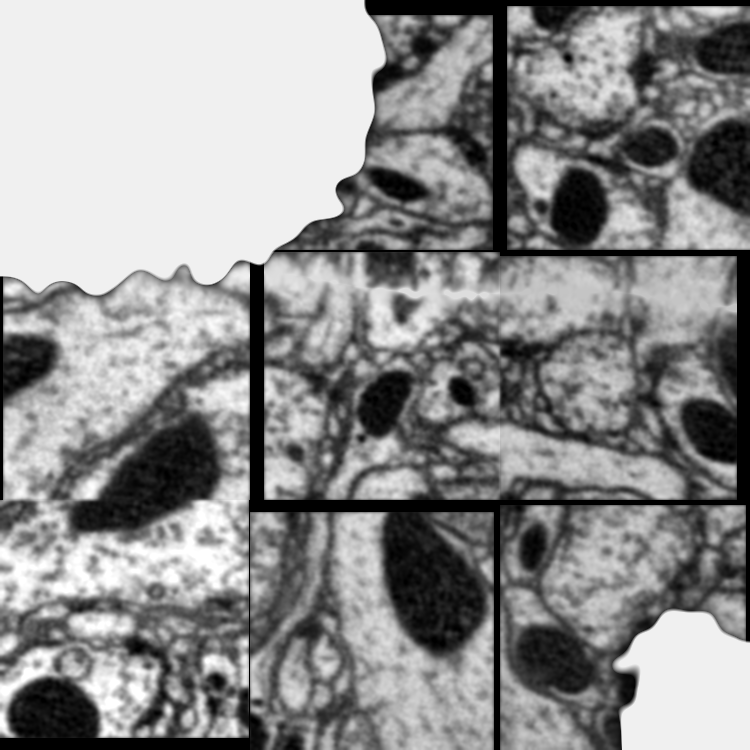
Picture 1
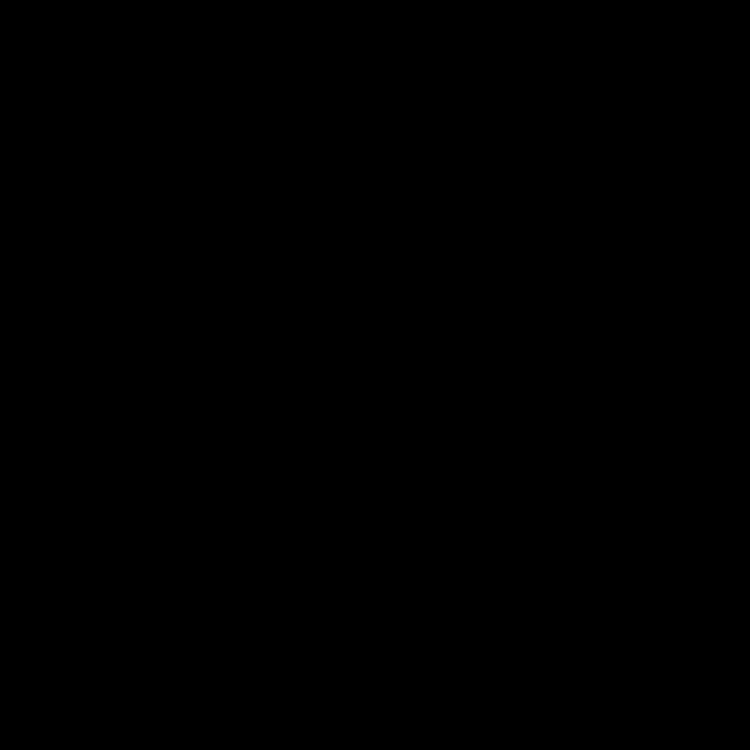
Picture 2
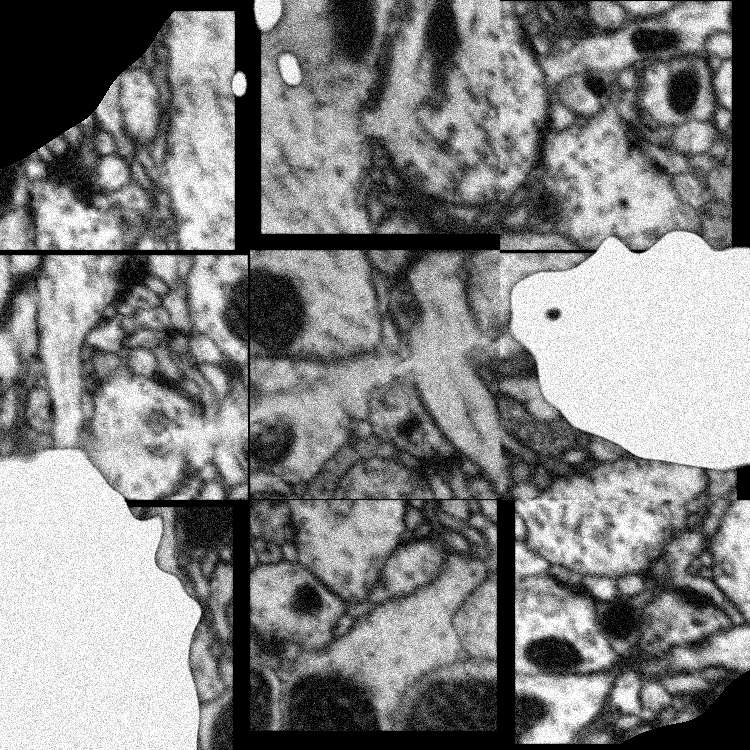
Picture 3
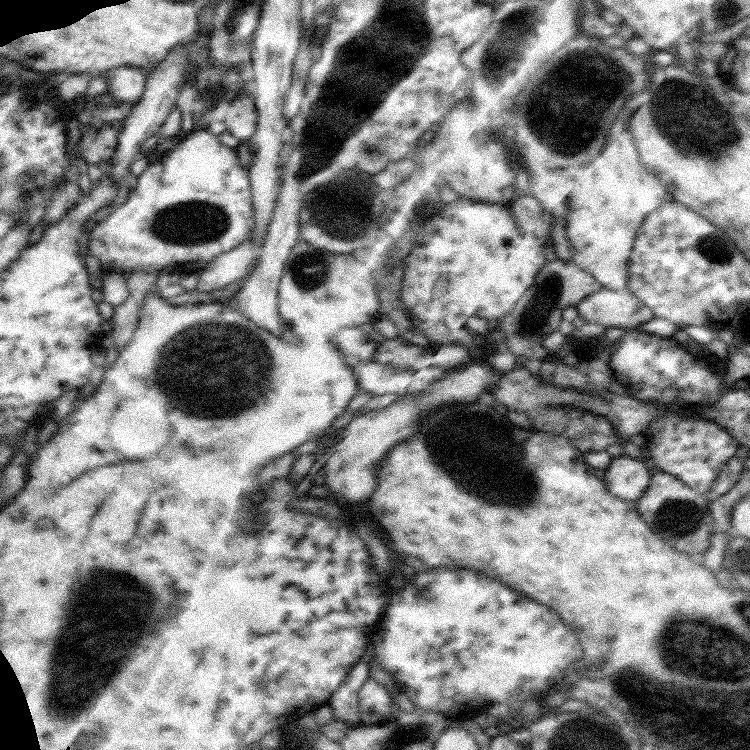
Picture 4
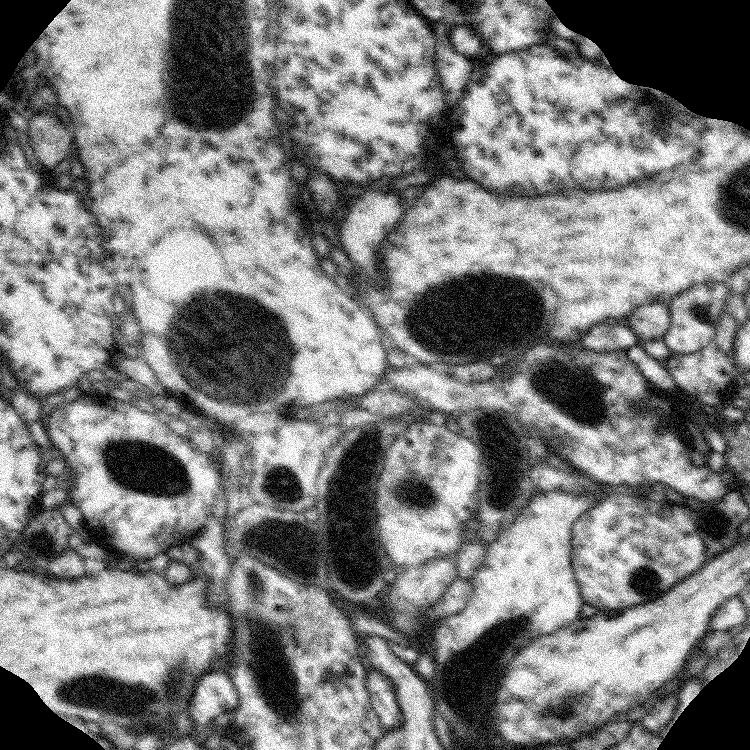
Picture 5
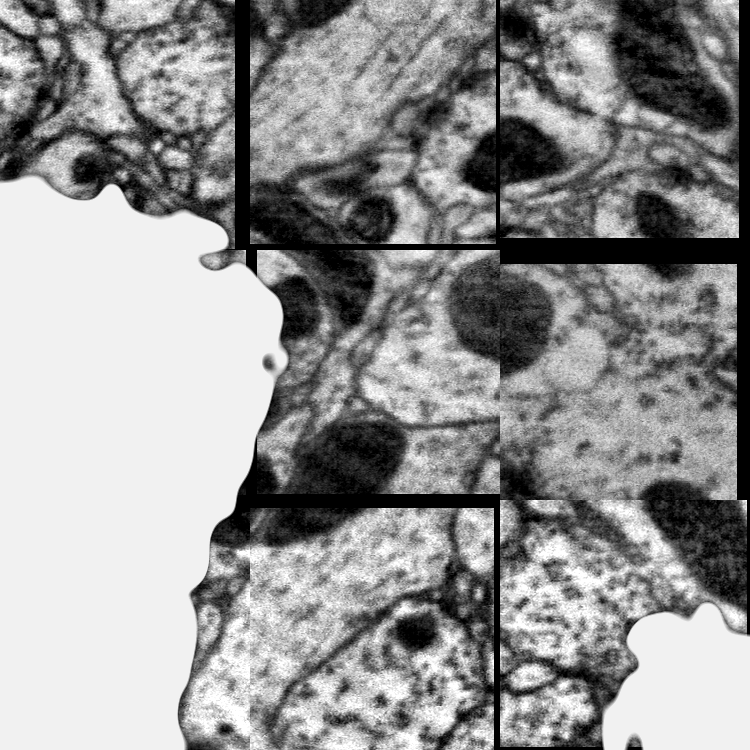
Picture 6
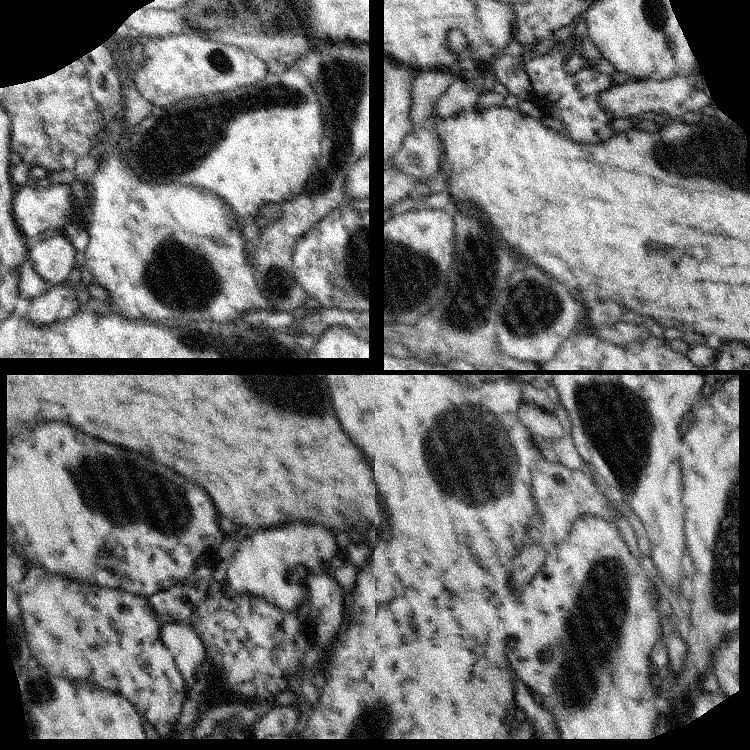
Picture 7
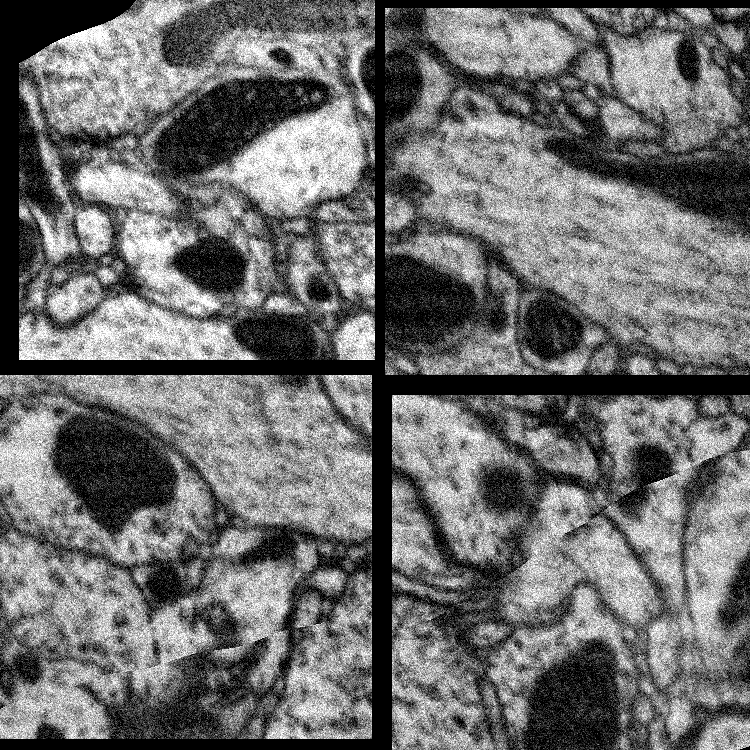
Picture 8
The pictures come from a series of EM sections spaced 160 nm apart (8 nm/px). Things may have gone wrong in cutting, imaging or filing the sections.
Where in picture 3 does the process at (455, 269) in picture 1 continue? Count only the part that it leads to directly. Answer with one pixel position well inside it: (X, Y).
(211, 515)

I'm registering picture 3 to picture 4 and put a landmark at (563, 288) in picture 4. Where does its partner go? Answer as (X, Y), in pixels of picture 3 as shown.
(440, 513)

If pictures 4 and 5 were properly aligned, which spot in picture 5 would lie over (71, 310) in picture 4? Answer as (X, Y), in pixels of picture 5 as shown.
(74, 360)

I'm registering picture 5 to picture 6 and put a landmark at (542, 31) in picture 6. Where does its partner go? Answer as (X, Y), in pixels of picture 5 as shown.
(26, 521)

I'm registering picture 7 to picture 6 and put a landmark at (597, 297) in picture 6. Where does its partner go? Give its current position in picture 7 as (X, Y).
(546, 539)

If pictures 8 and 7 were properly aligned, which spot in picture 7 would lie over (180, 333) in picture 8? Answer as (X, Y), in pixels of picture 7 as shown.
(140, 353)

